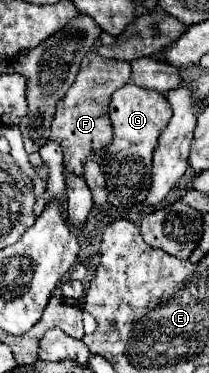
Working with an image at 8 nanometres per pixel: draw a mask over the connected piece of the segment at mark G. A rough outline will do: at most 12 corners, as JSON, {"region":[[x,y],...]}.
{"region":[[128,83],[112,95],[106,191],[144,203],[168,99]]}

